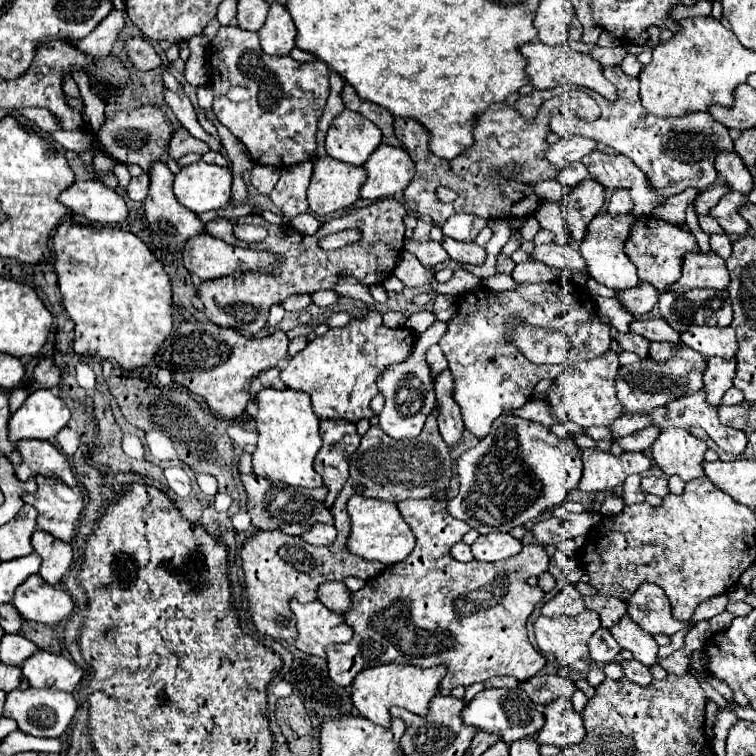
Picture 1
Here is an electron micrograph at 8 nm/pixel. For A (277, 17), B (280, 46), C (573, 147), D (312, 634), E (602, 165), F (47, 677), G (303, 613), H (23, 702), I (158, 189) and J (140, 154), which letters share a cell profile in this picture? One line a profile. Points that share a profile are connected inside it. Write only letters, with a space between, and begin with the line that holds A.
A B
C
D G
E
F
H
I
J

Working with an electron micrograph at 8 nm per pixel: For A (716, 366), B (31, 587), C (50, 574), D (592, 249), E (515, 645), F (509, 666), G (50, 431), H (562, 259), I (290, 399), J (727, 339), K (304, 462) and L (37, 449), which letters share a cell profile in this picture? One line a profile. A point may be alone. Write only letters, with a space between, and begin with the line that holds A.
A
B
C
D
E F
G
H
I K
J
L

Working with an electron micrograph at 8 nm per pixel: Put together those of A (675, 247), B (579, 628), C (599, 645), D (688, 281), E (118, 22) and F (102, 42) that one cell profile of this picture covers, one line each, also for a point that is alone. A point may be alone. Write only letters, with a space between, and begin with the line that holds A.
A
B
C
D
E F

